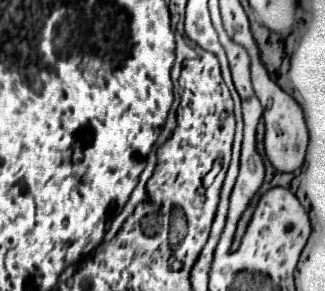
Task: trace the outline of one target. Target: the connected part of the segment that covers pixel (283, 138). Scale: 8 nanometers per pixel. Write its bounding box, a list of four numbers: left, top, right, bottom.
[251,50,307,172]

